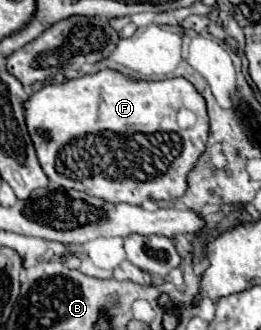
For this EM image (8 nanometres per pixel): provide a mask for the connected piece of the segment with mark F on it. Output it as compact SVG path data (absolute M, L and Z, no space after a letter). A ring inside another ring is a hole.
M102 69L60 85L46 85L24 107L28 133L48 179L64 189L84 191L110 203L142 205L148 199L172 201L182 197L188 187L188 173L196 167L208 141L206 101L184 77L134 81L120 71Z

